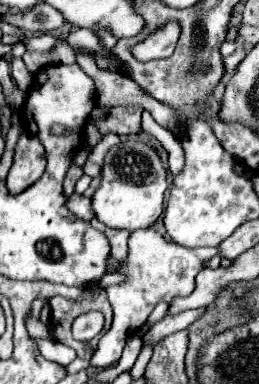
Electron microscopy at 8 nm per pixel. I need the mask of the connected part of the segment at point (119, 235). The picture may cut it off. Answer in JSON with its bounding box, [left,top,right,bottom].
[90,217,130,265]

